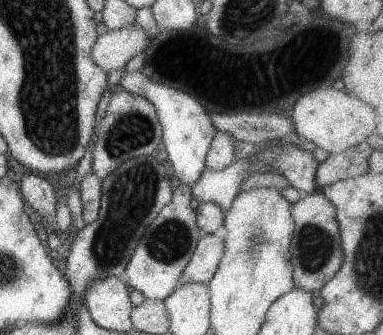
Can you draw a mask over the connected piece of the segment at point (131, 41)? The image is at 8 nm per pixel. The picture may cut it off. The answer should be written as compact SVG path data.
M130 24L117 30L108 30L91 47L92 61L106 75L112 69L122 69L126 62L148 45L147 33L138 26Z

